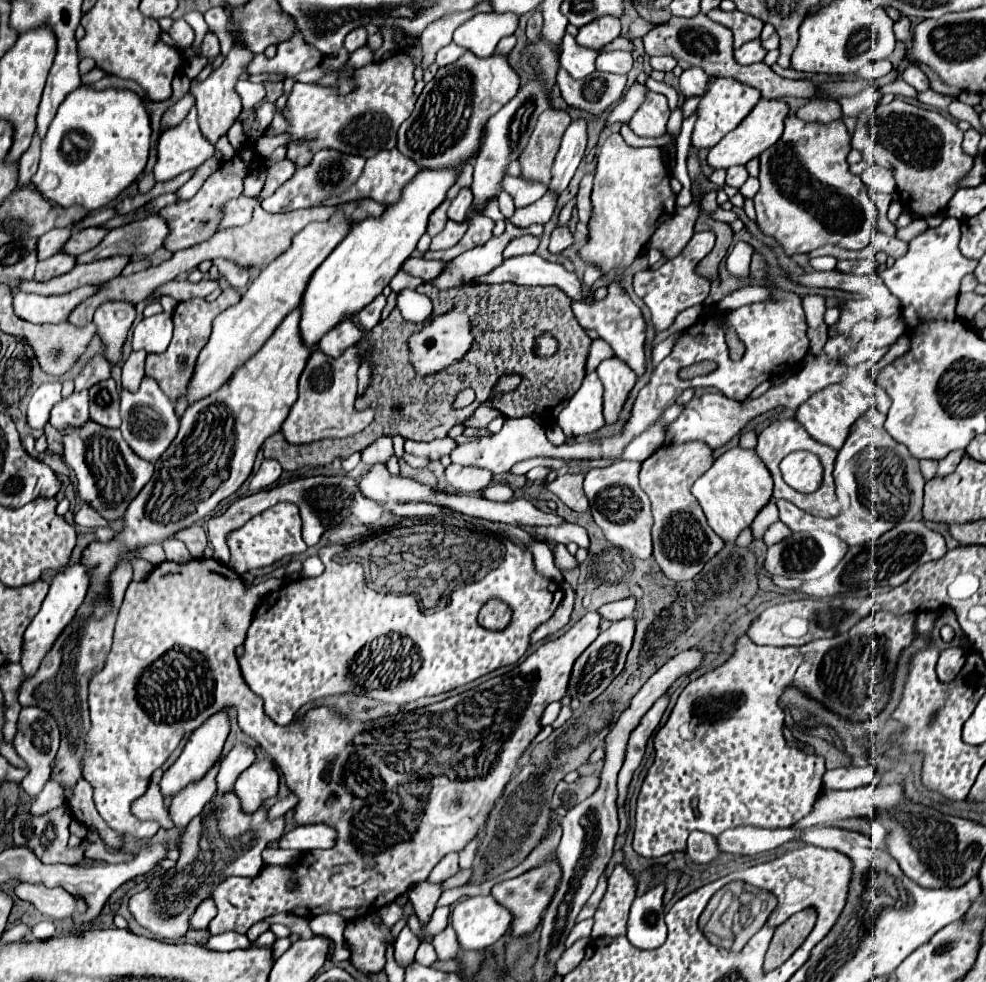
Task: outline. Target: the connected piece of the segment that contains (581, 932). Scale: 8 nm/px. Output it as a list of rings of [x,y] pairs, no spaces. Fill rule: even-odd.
[[[589,918],[583,920],[582,923],[578,923],[578,925],[570,931],[570,935],[568,935],[566,939],[566,948],[569,948],[572,943],[574,943],[576,939],[580,939],[580,937],[590,937],[593,925],[593,918]]]

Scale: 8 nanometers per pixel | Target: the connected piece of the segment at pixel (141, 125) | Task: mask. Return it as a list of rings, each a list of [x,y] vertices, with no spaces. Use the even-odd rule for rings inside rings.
[[[78,87],[66,95],[52,119],[48,133],[42,141],[42,155],[38,173],[32,177],[36,189],[60,207],[80,205],[86,211],[96,211],[116,199],[136,177],[144,171],[150,151],[150,117],[134,91],[118,89],[84,89]]]

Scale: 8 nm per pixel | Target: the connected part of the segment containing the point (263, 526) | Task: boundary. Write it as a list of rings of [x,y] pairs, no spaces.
[[[278,503],[270,509],[266,509],[264,513],[250,519],[244,527],[232,531],[228,545],[230,545],[230,555],[232,555],[230,567],[238,575],[244,575],[246,571],[252,571],[258,567],[272,565],[274,561],[278,561],[290,553],[296,555],[297,550],[306,549],[306,543],[302,539],[302,517],[298,513],[298,507],[294,507],[290,503]]]

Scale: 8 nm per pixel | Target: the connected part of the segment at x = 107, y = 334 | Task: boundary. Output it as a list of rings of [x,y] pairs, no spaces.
[[[124,301],[104,303],[94,313],[96,331],[104,343],[104,355],[112,365],[118,365],[122,361],[122,347],[134,323],[134,317],[136,317],[134,305]]]

